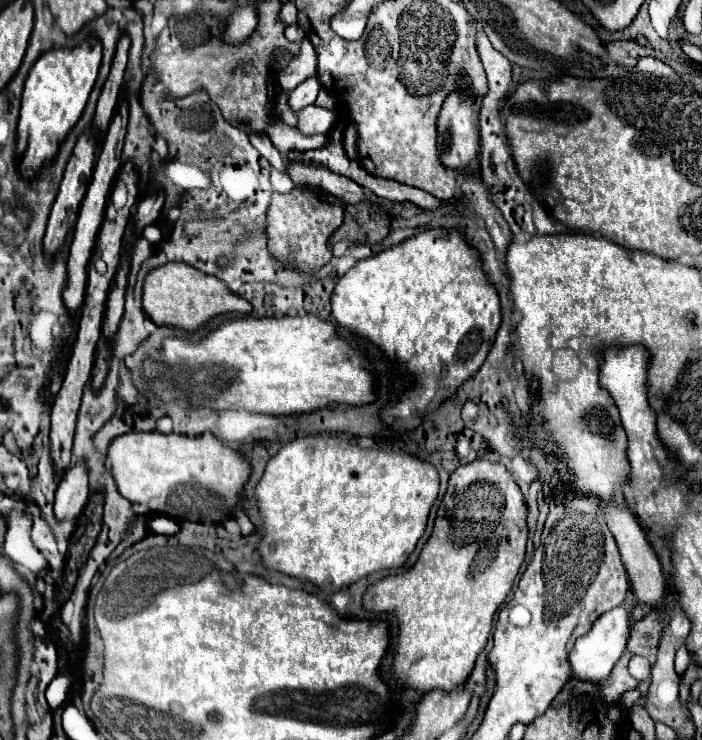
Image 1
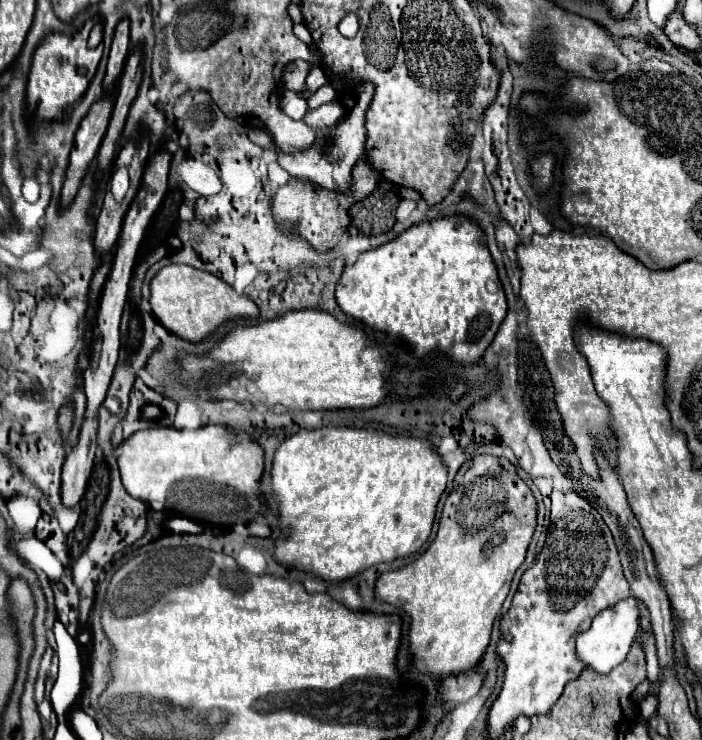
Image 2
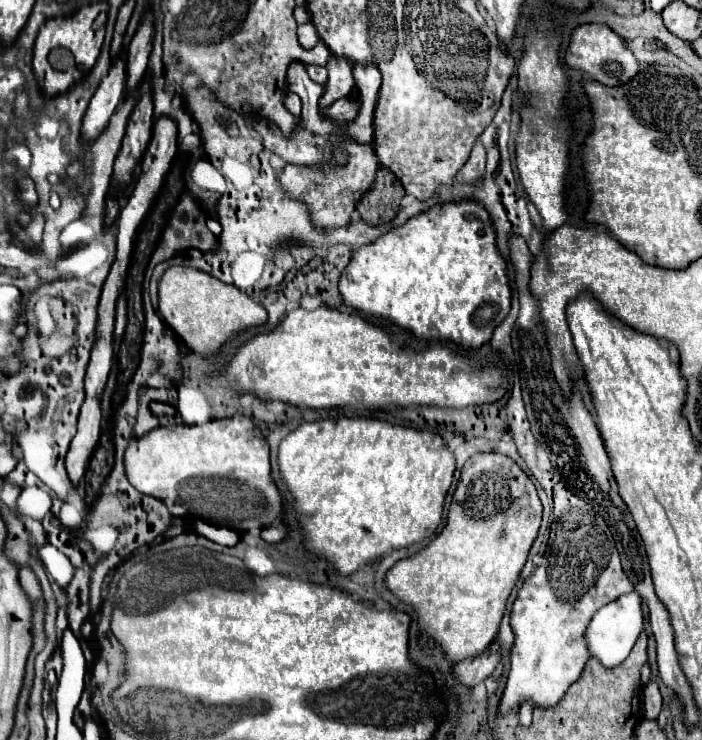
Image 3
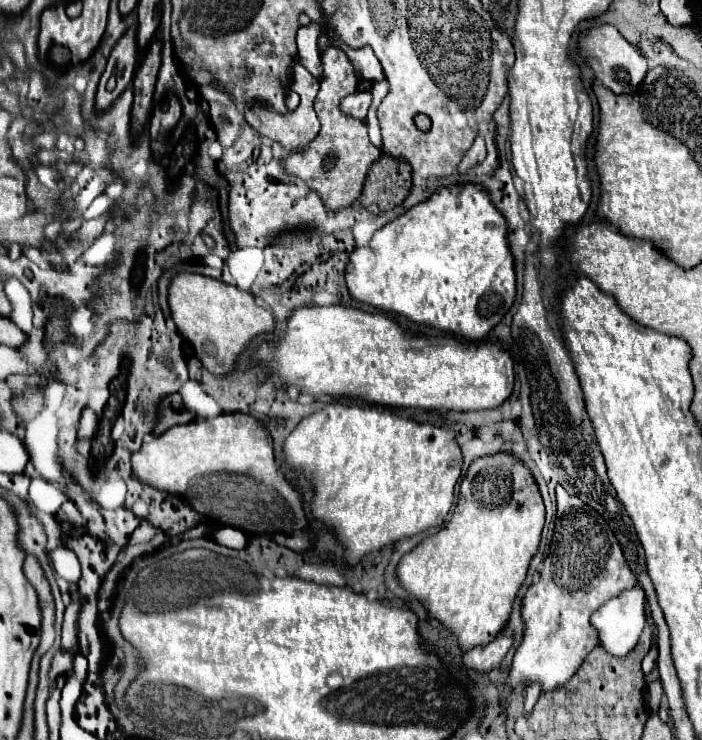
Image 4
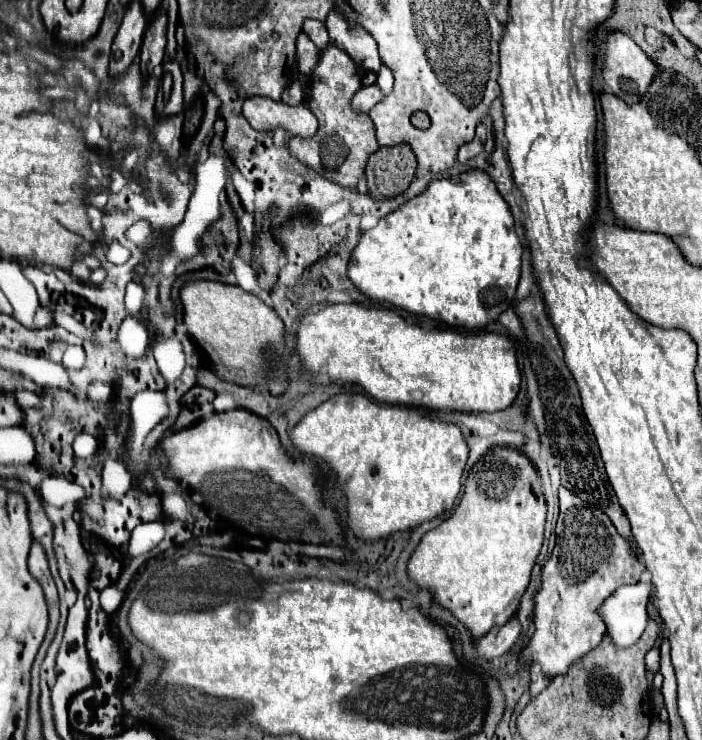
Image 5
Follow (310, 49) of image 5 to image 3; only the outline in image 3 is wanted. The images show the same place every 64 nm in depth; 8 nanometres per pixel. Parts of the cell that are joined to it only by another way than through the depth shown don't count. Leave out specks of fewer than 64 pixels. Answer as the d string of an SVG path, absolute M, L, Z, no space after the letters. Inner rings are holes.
M312 22L298 26L297 36L298 42L302 44L302 48L304 48L304 50L306 50L306 48L314 48L314 44L318 42L318 32L316 32L316 28L314 28L314 24L312 24ZM306 65L308 75L312 80L323 85L328 78L328 71L325 67L316 65Z

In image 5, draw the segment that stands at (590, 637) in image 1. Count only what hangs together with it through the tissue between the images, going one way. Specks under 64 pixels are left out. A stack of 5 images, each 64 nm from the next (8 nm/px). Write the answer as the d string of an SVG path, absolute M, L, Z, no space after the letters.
M650 582L620 586L602 604L600 616L608 624L608 634L618 646L632 646L648 624L648 600L652 596Z

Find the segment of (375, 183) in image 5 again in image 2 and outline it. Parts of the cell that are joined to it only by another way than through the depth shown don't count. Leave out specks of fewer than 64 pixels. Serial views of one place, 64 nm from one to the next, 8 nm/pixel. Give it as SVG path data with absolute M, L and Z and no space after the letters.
M380 178L376 190L350 208L352 224L370 234L388 232L396 222L396 206L400 200L400 188L388 178Z

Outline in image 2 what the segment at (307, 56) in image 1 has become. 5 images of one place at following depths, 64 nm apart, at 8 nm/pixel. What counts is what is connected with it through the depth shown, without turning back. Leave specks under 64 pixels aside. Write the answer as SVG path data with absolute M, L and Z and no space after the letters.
M296 60L296 62L288 64L288 68L284 68L284 72L282 72L284 88L306 94L306 76L308 76L310 68L312 66L304 60Z

